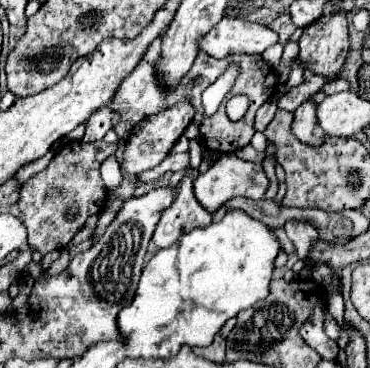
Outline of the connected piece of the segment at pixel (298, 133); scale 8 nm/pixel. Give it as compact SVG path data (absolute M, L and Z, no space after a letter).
M311 100L303 102L303 106L299 106L295 112L291 132L299 142L317 148L325 142L325 132L317 126L317 116L313 114L313 110L317 110L317 104L313 104Z

